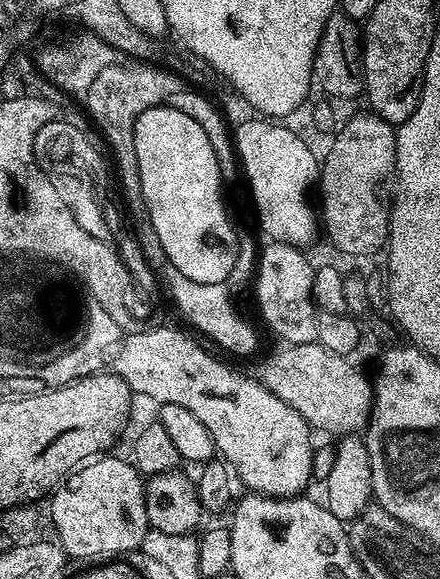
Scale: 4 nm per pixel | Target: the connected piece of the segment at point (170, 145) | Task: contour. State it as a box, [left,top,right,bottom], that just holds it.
[135,104,238,284]

